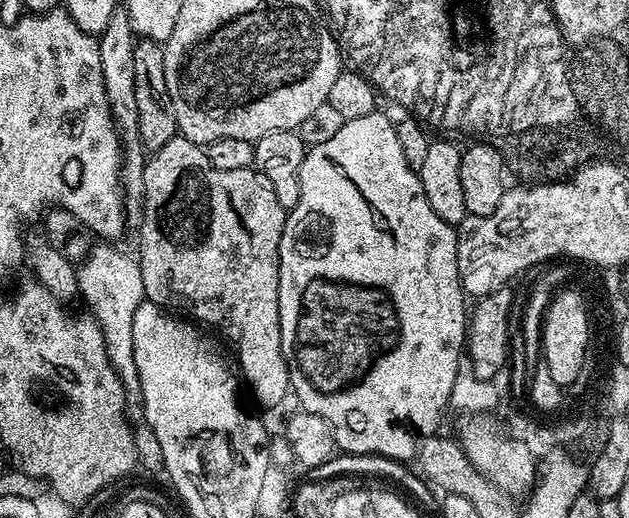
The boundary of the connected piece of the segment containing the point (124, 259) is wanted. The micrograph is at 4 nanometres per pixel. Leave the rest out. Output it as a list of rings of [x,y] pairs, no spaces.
[[[96,244],[88,251],[88,257],[79,263],[76,279],[80,285],[79,297],[84,298],[97,324],[102,328],[102,336],[106,344],[108,359],[118,372],[128,395],[128,410],[143,411],[144,401],[140,395],[138,368],[134,364],[134,312],[138,312],[138,304],[146,299],[142,288],[142,272],[139,261],[120,250],[115,250],[112,244]]]

